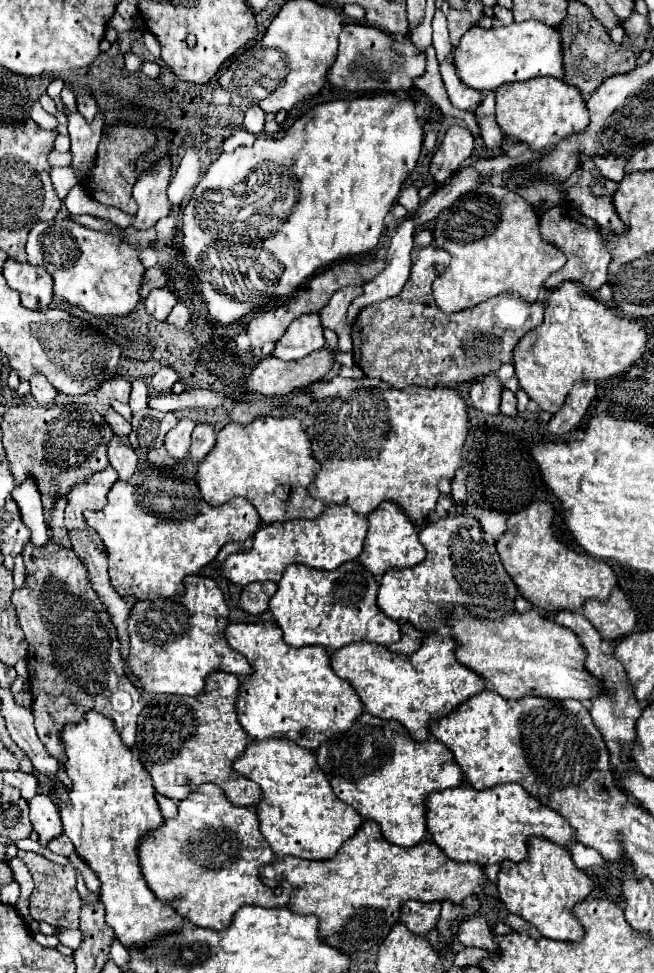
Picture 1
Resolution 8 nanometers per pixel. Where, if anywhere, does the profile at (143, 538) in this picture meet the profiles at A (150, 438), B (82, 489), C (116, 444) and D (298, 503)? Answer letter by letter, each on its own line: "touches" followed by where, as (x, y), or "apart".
A: apart
B: touches (103, 506)
C: touches (129, 478)
D: touches (228, 501)

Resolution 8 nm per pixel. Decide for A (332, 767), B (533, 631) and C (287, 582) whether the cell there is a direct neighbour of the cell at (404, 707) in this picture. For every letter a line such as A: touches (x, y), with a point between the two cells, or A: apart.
A: touches (399, 723)
B: touches (465, 665)
C: touches (361, 641)

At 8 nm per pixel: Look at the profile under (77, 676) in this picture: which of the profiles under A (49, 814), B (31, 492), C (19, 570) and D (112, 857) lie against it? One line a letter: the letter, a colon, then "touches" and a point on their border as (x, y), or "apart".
A: apart
B: touches (41, 544)
C: touches (25, 572)
D: touches (80, 719)

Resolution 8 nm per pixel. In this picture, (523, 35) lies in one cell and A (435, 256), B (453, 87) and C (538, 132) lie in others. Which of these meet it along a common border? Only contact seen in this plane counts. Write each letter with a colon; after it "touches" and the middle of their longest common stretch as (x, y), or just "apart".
A: apart
B: touches (461, 79)
C: touches (530, 79)

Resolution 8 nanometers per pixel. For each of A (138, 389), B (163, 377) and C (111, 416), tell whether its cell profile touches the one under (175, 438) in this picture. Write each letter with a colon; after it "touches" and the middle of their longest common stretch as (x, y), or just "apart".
A: apart
B: apart
C: apart

